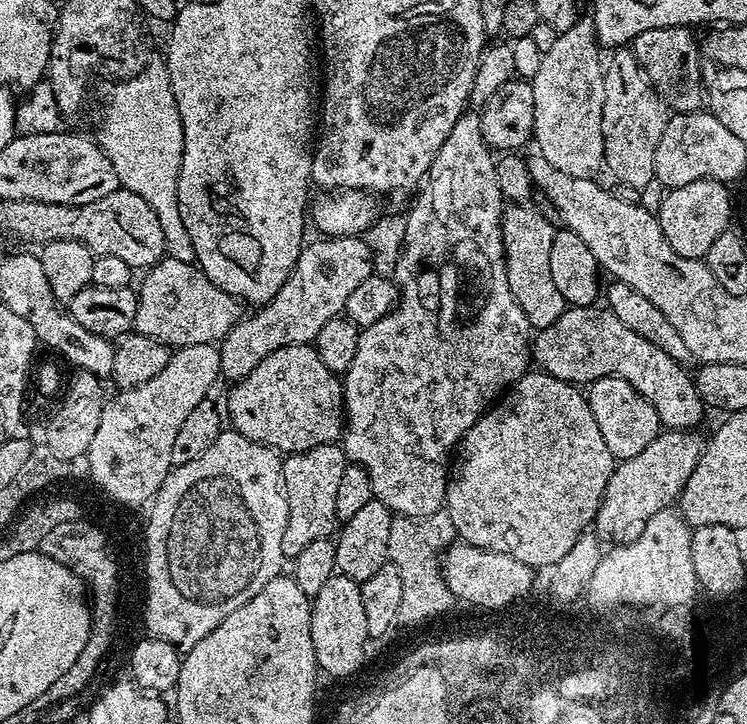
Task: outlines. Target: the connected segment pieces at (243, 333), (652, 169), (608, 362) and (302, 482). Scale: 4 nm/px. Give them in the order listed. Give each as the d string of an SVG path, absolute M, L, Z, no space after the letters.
M337 236L318 238L320 240L312 243L305 243L300 250L300 258L296 263L291 275L284 284L282 290L278 292L270 303L257 307L253 316L245 315L235 326L228 331L228 335L222 340L220 349L220 370L223 379L228 382L241 380L266 354L278 350L287 344L312 344L315 341L318 330L330 322L330 318L341 315L346 306L346 298L361 282L366 282L374 274L372 259L374 253L370 245L363 237L357 236Z
M620 50L615 53L616 69L607 73L606 102L604 103L604 162L624 184L632 188L644 188L656 180L656 155L662 142L662 134L670 119L670 109L663 96L657 92L652 79L640 64L635 52Z
M600 306L565 307L564 313L553 324L535 333L534 360L543 371L549 372L554 378L569 381L577 386L587 386L600 376L620 376L650 401L660 416L661 425L668 430L695 429L696 423L704 416L706 401L696 389L695 379L690 372L688 376L689 369L685 365L674 362L674 358L670 358L666 350L654 346L654 342L646 342L646 338L630 330L630 326L624 326L622 322L618 322L613 312Z
M339 443L322 444L305 452L285 455L283 462L288 517L286 518L286 534L282 534L282 550L285 557L291 558L310 542L318 542L318 538L323 536L331 537L337 531L335 506L346 457Z

